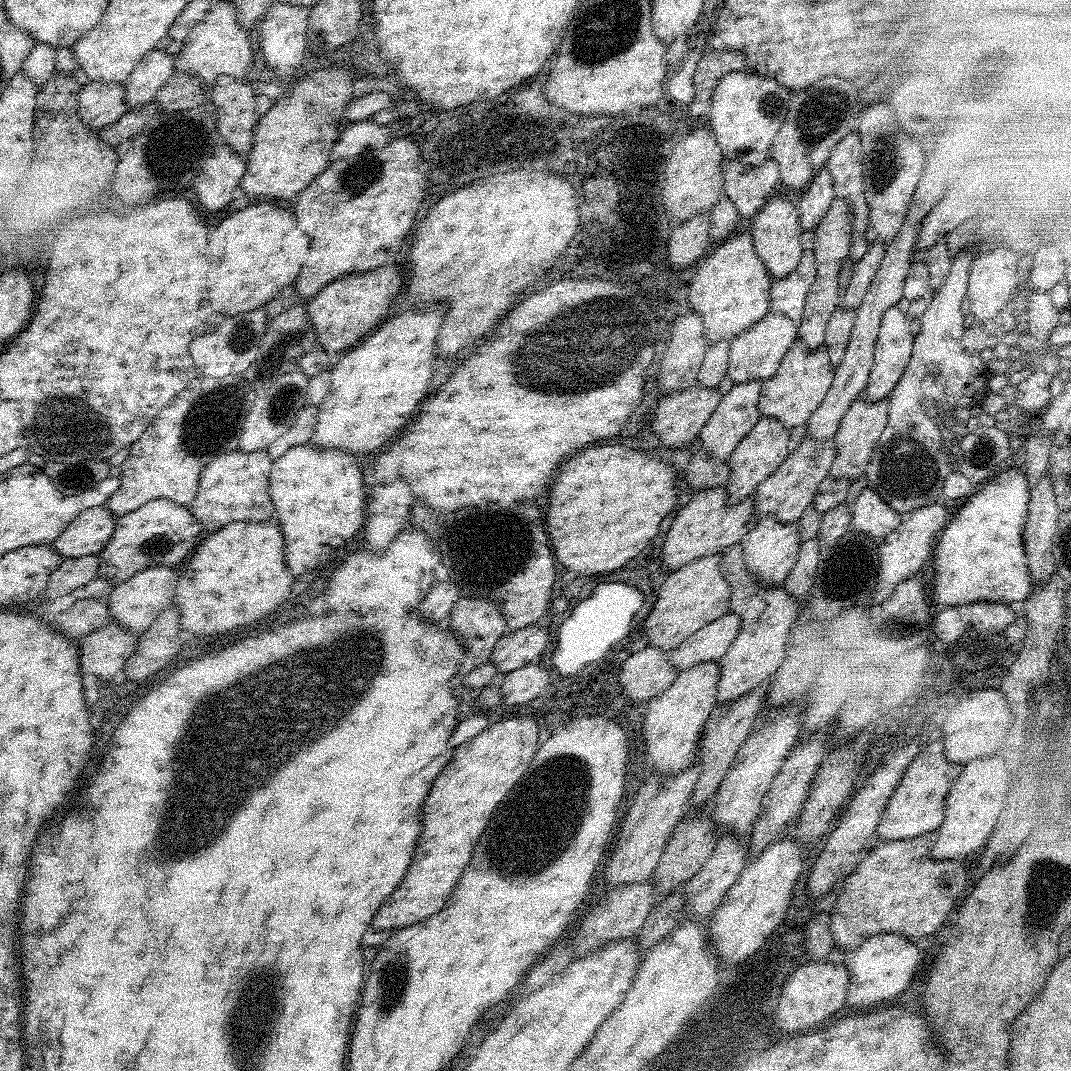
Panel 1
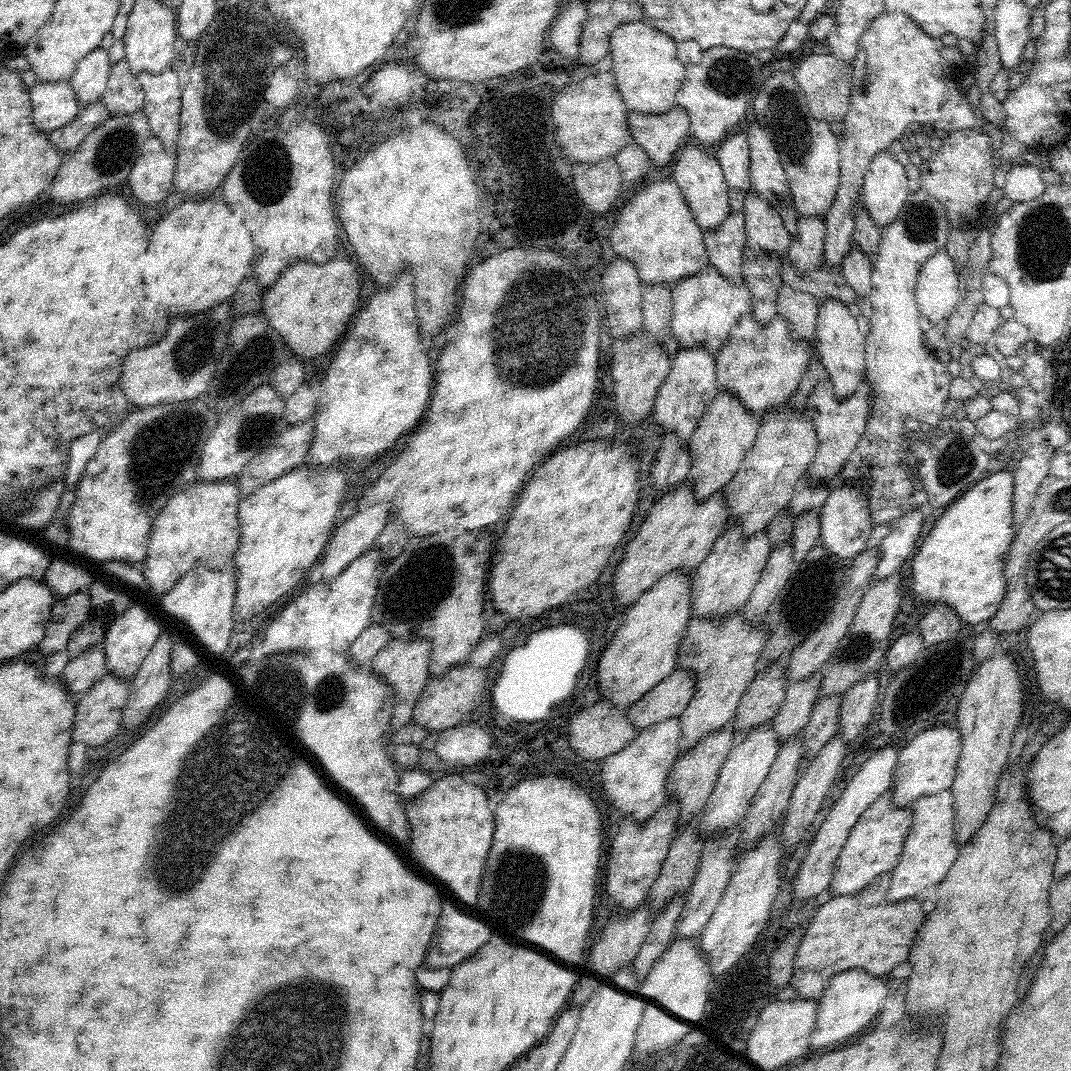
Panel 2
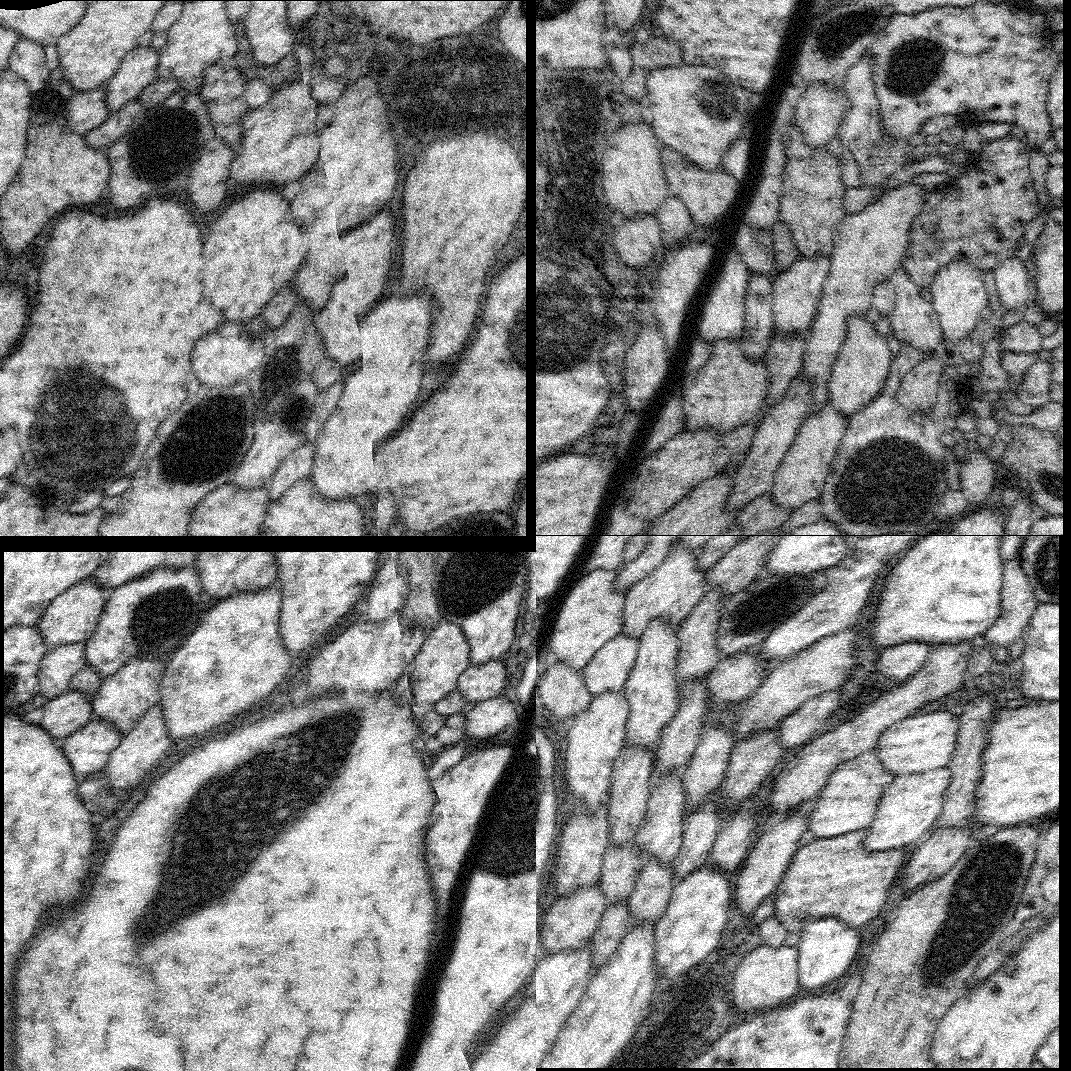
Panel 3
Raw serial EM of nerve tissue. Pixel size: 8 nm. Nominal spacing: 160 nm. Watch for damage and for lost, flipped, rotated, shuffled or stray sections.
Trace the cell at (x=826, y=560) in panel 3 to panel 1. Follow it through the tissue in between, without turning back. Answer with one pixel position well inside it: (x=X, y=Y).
(x=871, y=516)

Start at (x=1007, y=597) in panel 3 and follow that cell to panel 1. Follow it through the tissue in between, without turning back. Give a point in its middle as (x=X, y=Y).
(x=1042, y=523)

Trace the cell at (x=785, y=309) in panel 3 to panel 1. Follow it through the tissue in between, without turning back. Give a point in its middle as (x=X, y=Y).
(x=863, y=274)

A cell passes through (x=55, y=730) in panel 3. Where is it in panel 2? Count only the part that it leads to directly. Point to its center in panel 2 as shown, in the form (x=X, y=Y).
(x=83, y=672)

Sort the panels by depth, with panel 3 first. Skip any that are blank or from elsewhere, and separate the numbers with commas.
3, 1, 2

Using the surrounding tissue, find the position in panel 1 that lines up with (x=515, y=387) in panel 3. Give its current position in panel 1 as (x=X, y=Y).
(x=518, y=406)

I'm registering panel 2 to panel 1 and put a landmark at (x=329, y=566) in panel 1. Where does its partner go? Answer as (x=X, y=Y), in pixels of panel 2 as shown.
(x=255, y=644)

